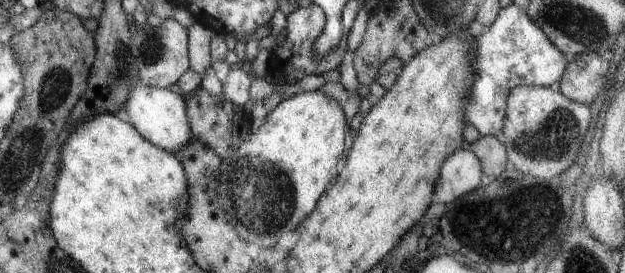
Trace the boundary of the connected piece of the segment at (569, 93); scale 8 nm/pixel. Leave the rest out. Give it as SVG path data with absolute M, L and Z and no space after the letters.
M585 51L579 55L572 55L568 57L567 69L561 75L556 88L567 99L589 106L591 99L603 87L605 71L607 71L607 61L597 53Z

